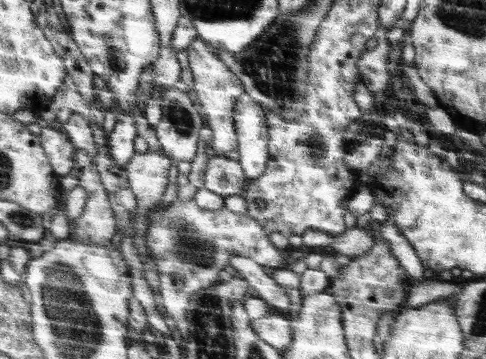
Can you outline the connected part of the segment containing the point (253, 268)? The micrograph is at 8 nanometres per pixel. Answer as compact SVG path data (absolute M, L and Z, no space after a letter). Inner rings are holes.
M239 253L232 256L229 265L249 283L251 294L267 301L276 312L289 315L290 297L282 286L264 272L262 266Z

